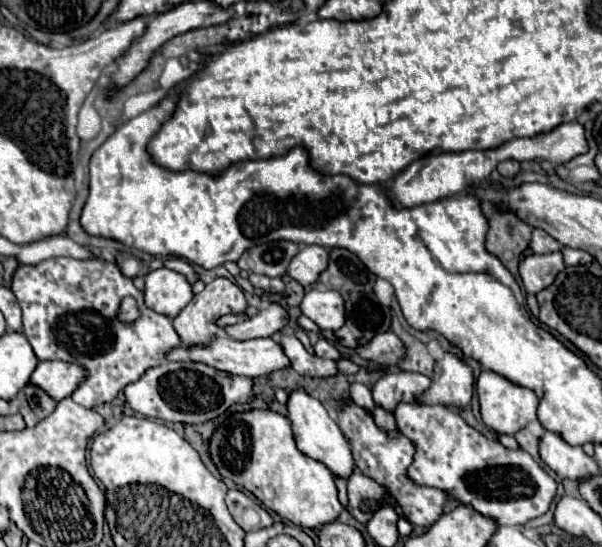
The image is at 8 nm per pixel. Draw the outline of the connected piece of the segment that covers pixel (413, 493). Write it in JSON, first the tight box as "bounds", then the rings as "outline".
{"bounds":[337,399,449,529],"outline":[[[347,399],[345,405],[337,411],[337,425],[341,427],[347,441],[351,443],[353,459],[355,459],[359,471],[363,475],[375,479],[377,483],[385,485],[399,499],[399,505],[401,505],[401,509],[403,509],[403,513],[411,525],[419,525],[419,527],[429,529],[443,515],[443,509],[449,501],[449,495],[441,493],[441,489],[417,485],[407,475],[407,469],[413,463],[413,457],[417,451],[417,447],[413,445],[413,441],[409,441],[409,437],[405,437],[401,431],[395,437],[389,437],[385,431],[381,431],[375,425],[369,411],[355,405],[351,399]]]}

